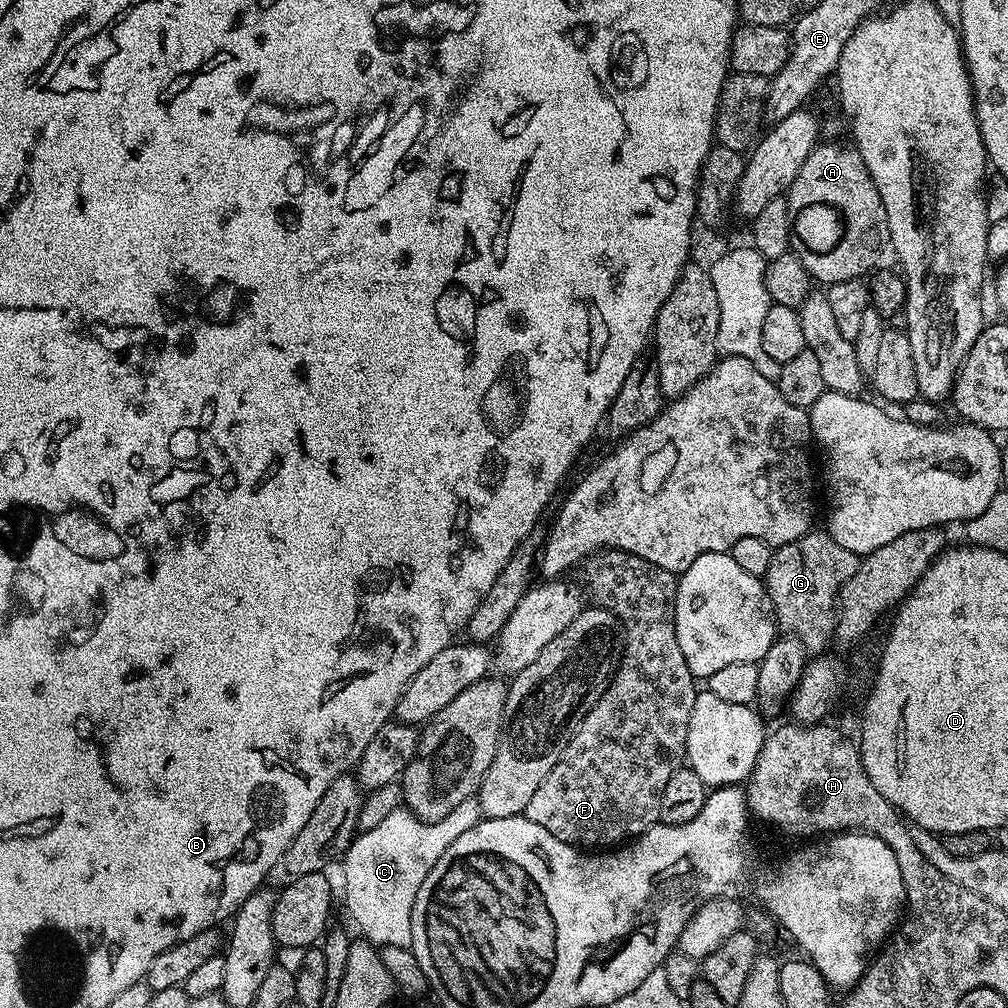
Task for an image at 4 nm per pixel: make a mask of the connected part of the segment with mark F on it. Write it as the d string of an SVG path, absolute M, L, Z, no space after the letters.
M610 548L587 557L583 561L583 568L584 584L588 587L589 594L592 595L591 603L597 608L610 610L620 620L620 627L624 629L624 650L620 657L620 665L616 667L616 672L612 675L607 690L602 694L602 698L598 698L594 707L585 712L582 722L570 738L566 750L562 750L562 758L558 758L554 770L550 770L550 774L546 774L546 778L542 778L542 782L538 785L538 790L534 790L530 802L526 802L526 810L522 815L530 822L538 822L538 826L542 826L542 830L550 830L550 834L554 834L554 838L558 838L562 842L577 845L584 850L604 850L609 846L623 845L625 842L641 836L646 829L661 823L662 790L666 790L666 782L670 782L670 774L674 774L685 759L684 743L690 726L690 714L694 710L698 685L692 681L693 665L686 662L686 658L682 654L682 646L678 646L678 634L676 633L677 577L673 573L662 570L662 566L654 566L654 562L646 562L646 558L638 558L634 554L620 552L616 548Z

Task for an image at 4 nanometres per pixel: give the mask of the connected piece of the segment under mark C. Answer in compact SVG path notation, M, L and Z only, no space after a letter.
M473 798L454 806L446 818L431 824L420 820L413 812L397 810L387 815L378 826L369 832L360 832L353 840L348 851L342 857L344 868L344 900L352 911L352 920L364 931L363 938L372 946L412 946L412 911L414 898L418 898L418 890L422 890L422 882L426 882L426 874L434 870L434 862L446 854L446 850L466 830L470 830L481 820L479 799Z

